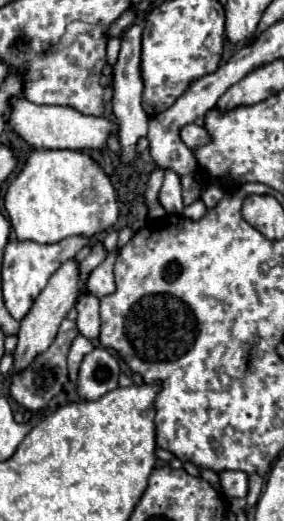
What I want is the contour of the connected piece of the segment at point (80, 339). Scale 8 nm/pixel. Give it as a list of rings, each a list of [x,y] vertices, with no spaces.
[[[78,335],[72,341],[70,353],[68,353],[68,375],[70,375],[70,383],[66,383],[66,387],[64,387],[66,391],[70,391],[74,387],[74,381],[76,381],[76,375],[78,375],[78,365],[84,359],[84,355],[88,355],[92,349],[94,349],[94,345],[84,335]]]

